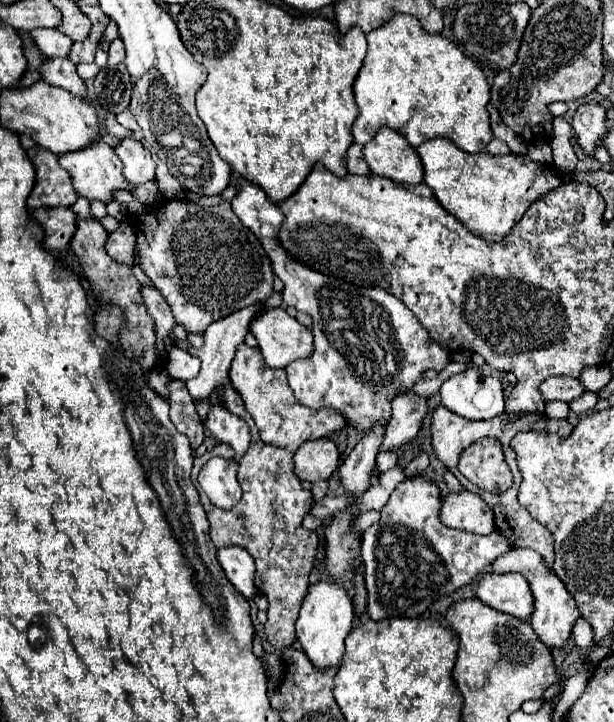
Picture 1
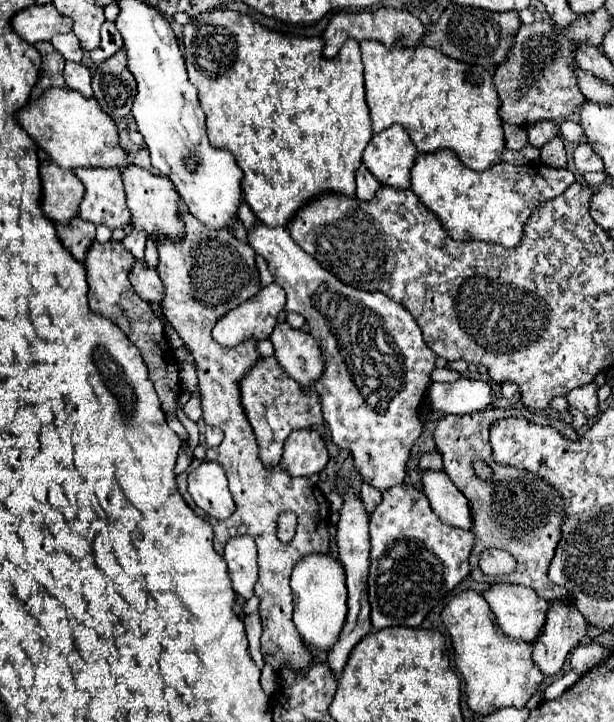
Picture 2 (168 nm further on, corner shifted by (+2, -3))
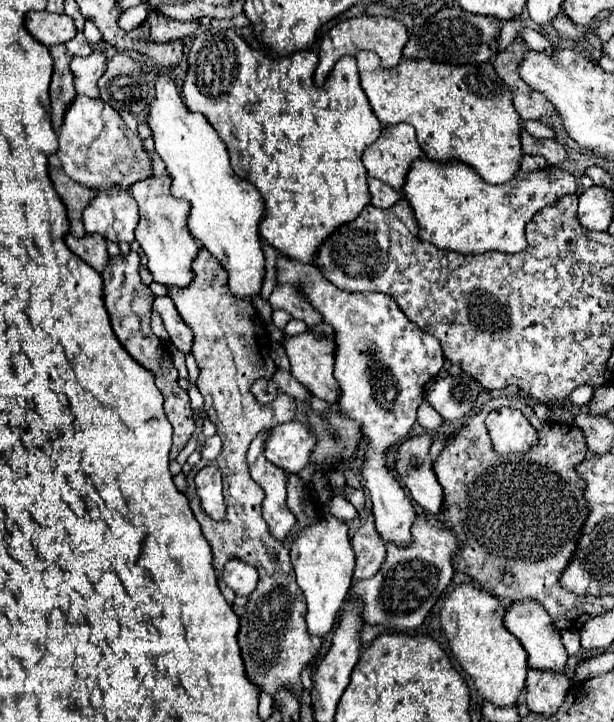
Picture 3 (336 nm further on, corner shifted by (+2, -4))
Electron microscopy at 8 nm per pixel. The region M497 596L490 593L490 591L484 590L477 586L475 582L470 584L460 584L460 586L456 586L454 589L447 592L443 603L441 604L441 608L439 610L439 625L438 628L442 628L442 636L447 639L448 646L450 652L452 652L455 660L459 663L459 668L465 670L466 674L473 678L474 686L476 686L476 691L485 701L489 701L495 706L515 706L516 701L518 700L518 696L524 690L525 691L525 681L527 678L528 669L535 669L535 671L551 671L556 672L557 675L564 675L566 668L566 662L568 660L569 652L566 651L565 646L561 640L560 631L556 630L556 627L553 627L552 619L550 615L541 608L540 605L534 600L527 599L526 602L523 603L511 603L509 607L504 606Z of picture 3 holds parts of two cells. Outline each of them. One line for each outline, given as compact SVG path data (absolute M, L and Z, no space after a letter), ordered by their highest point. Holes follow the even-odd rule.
M475 582L460 584L447 592L439 610L439 625L442 628L442 636L447 639L450 652L459 663L459 668L473 678L476 691L485 701L495 706L515 706L518 696L524 690L528 673L528 656L519 644L518 638L506 629L504 617L507 607L498 600L497 596L477 586Z
M530 599L523 603L511 603L507 607L504 621L506 629L518 638L519 644L522 644L526 651L529 669L556 672L557 675L565 674L564 668L566 668L569 652L563 645L560 631L553 627L552 619L544 608Z

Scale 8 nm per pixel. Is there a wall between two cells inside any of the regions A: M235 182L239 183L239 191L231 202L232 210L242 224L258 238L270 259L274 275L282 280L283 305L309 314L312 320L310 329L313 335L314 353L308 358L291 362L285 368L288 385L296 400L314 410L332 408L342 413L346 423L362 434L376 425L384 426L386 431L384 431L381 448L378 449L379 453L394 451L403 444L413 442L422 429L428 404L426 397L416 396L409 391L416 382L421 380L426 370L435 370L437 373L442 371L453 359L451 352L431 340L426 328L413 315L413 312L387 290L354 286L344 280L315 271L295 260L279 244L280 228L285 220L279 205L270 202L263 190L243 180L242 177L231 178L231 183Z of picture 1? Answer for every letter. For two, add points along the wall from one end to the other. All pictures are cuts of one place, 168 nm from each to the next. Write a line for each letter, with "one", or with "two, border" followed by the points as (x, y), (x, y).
A: two, border (409, 392), (400, 394), (390, 404), (390, 419), (385, 427)

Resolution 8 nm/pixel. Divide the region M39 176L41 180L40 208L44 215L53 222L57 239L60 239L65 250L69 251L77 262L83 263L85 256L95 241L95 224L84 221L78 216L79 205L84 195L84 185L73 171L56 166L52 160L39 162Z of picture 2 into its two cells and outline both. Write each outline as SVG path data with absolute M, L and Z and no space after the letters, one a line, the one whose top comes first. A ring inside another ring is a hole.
M52 160L39 162L40 208L52 222L68 223L78 216L84 185L73 171L56 166Z
M76 216L69 219L66 224L53 222L53 227L56 230L57 239L60 239L65 250L69 251L77 262L83 263L88 248L96 238L95 224Z

